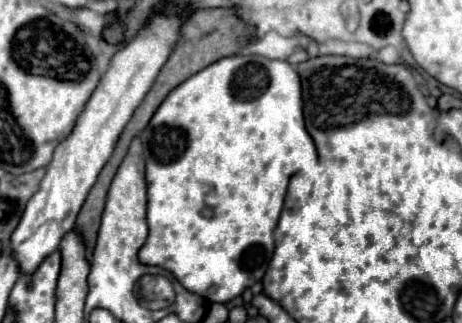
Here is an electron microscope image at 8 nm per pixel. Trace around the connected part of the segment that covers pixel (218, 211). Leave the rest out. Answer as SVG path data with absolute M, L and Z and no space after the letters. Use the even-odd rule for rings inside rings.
M235 54L229 58L223 58L195 76L187 78L179 88L173 88L169 96L163 100L163 104L157 108L155 116L147 124L147 128L141 132L143 144L145 144L145 180L147 182L147 224L149 224L149 236L147 242L139 250L139 260L147 266L161 266L169 270L189 292L195 292L203 296L209 302L229 302L243 294L245 288L259 282L269 266L269 260L275 250L273 230L277 226L283 198L287 192L289 178L295 172L311 170L317 166L317 150L311 140L311 136L305 130L303 124L303 104L301 104L301 84L297 70L283 60L271 60L265 56L253 56L253 54Z

